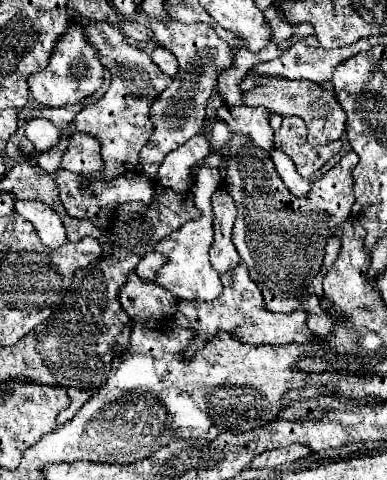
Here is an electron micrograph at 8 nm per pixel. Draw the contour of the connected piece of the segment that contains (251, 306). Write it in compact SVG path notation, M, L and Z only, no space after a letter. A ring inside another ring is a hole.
M241 262L231 272L221 274L223 282L223 294L211 302L203 300L179 300L177 312L171 316L171 324L177 324L181 328L191 328L195 332L193 340L189 342L183 356L193 356L199 352L217 332L229 332L231 336L239 336L243 344L289 344L289 342L301 342L307 344L313 340L311 330L305 324L305 312L297 310L295 314L275 314L265 308L263 294L259 286L249 278L247 266Z

